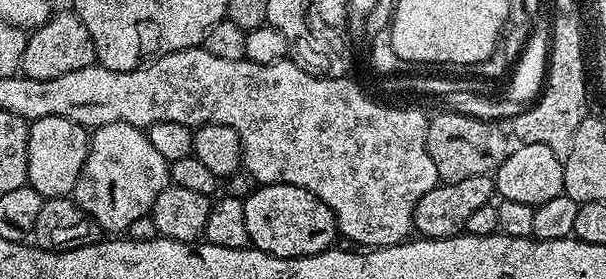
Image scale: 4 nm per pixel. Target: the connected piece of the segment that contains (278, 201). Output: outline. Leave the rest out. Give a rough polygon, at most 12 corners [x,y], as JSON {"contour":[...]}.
{"contour":[[295,184],[244,195],[252,249],[310,258],[338,241],[337,221]]}

